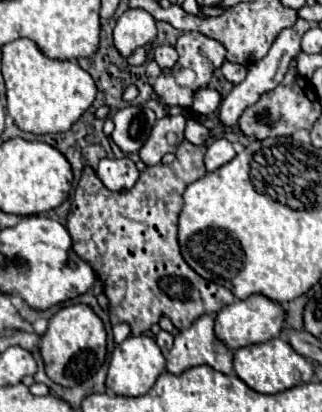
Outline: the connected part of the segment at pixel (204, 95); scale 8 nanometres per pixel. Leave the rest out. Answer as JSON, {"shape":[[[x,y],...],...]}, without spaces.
{"shape":[[[202,88],[196,92],[194,96],[194,104],[192,104],[192,110],[196,114],[212,114],[222,102],[222,96],[216,92],[216,90],[210,90],[210,88]]]}

